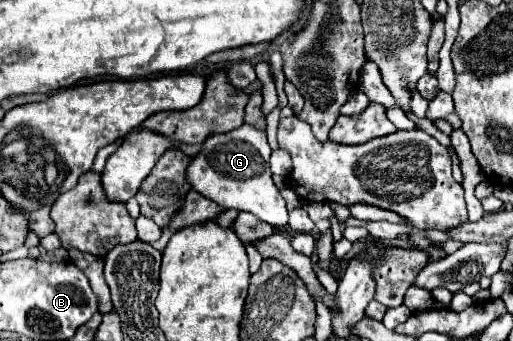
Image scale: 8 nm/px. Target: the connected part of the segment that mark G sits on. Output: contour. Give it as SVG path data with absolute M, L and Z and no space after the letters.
M242 124L238 130L226 134L212 134L210 140L204 142L204 150L196 154L188 166L188 182L196 192L210 198L218 206L246 210L268 222L272 228L286 228L288 210L284 198L272 182L268 164L270 152L266 132L252 124Z

